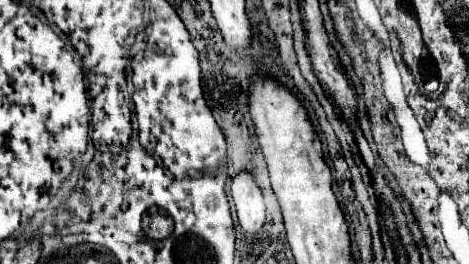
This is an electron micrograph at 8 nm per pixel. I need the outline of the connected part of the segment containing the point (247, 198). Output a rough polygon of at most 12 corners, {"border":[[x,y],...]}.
{"border":[[238,173],[230,195],[240,227],[260,231],[266,207],[254,177]]}

